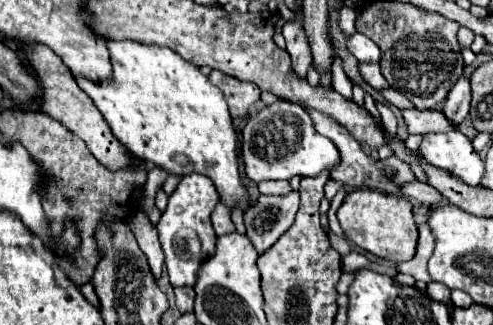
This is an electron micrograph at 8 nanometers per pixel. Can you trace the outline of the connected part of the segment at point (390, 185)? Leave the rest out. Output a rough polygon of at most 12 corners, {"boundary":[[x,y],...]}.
{"boundary":[[316,109],[316,131],[332,139],[340,163],[332,179],[356,189],[400,193],[414,179],[396,155],[372,159],[338,121]]}

